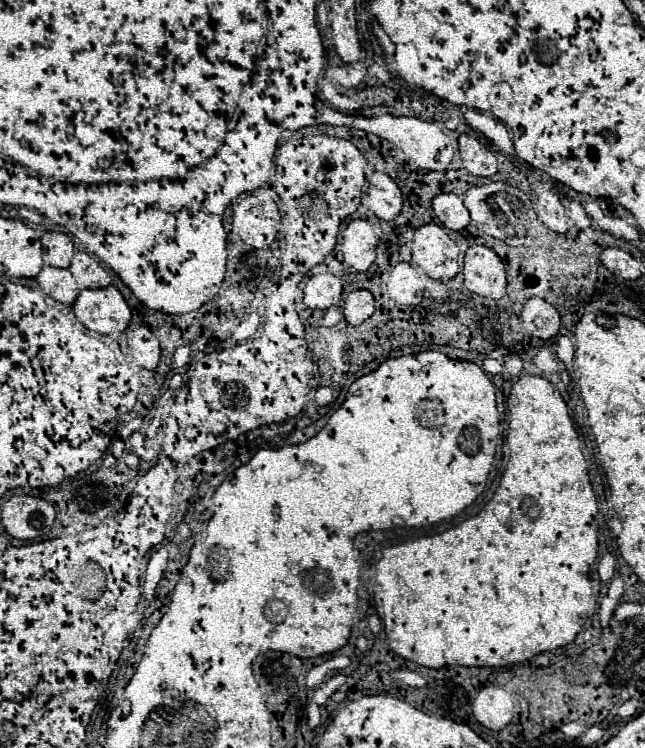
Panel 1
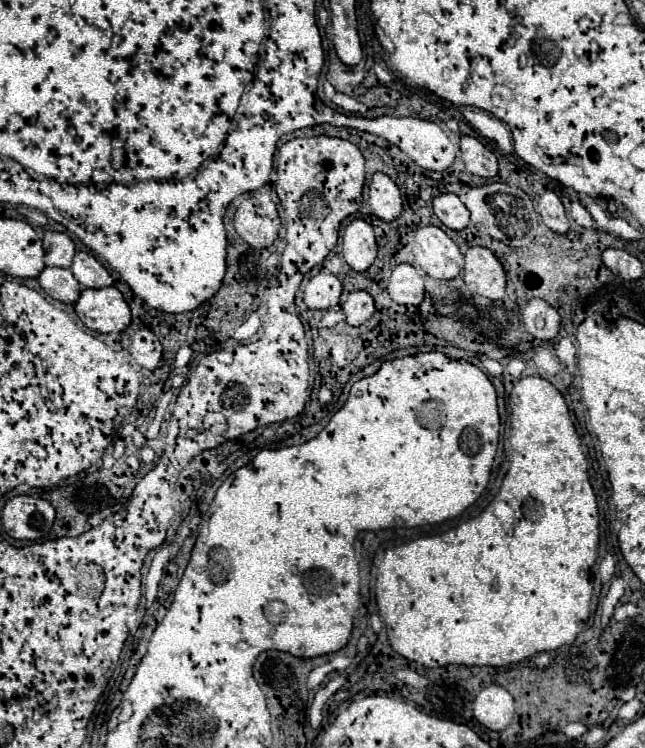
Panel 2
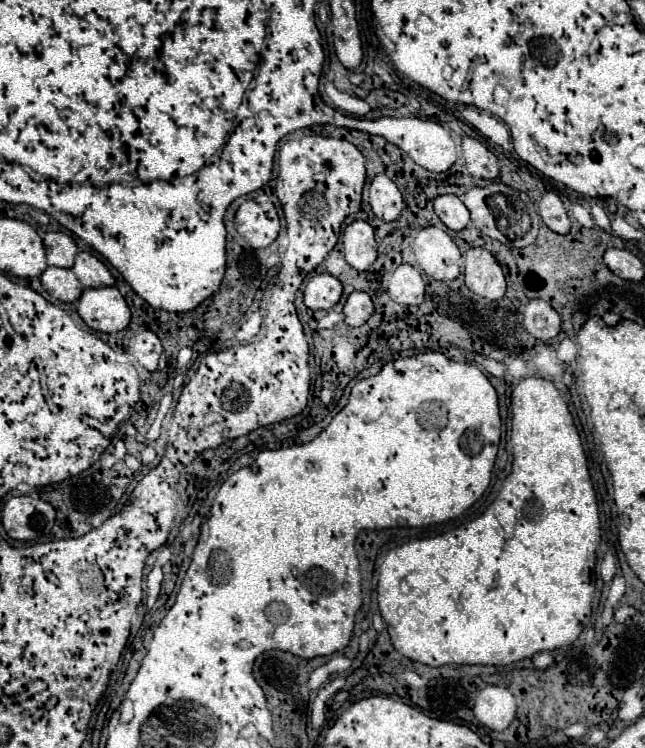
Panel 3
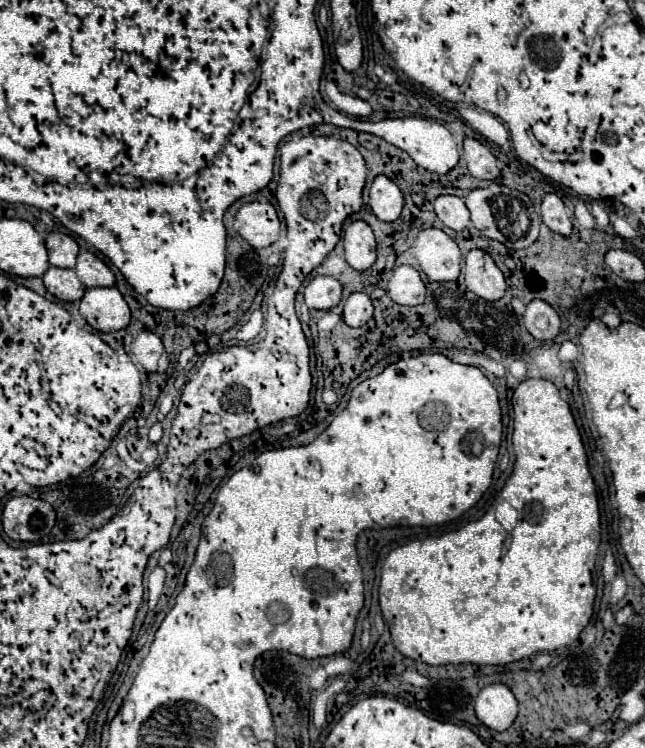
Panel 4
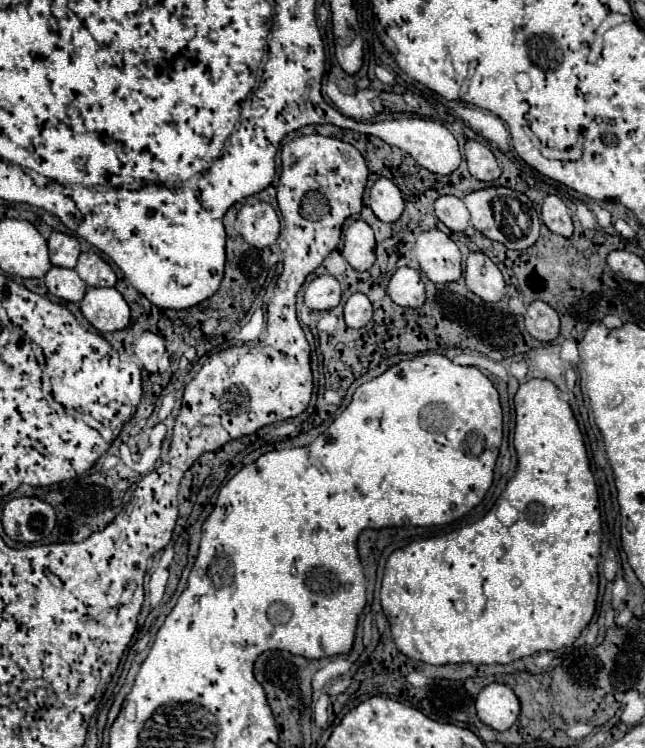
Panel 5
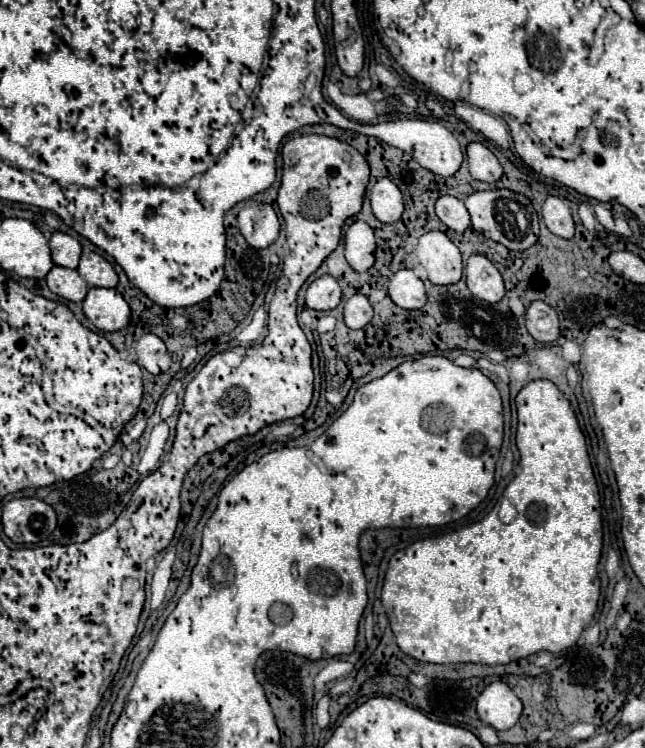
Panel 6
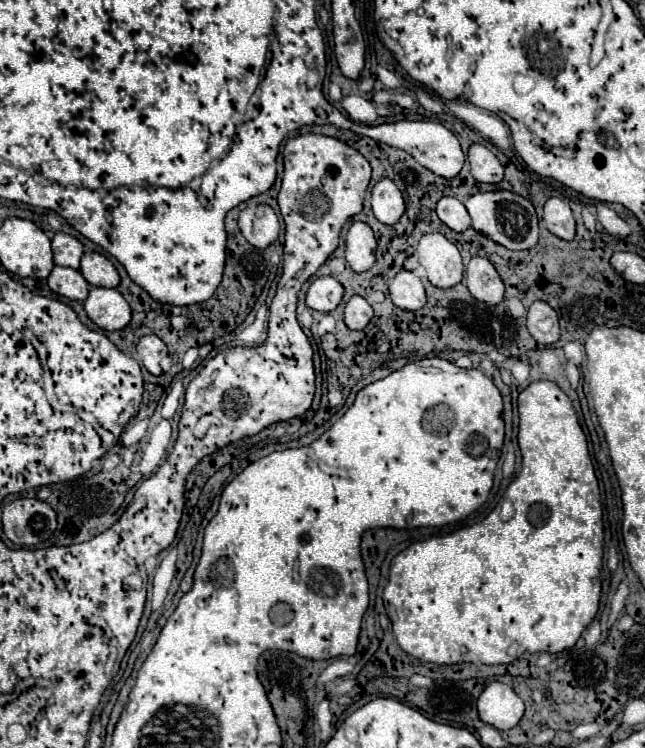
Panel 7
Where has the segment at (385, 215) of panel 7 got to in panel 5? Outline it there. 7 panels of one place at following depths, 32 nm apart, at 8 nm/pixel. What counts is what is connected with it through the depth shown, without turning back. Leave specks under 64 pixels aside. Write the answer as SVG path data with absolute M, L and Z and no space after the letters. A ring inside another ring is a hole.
M378 178L370 188L370 208L382 222L396 222L404 210L402 192L388 178Z

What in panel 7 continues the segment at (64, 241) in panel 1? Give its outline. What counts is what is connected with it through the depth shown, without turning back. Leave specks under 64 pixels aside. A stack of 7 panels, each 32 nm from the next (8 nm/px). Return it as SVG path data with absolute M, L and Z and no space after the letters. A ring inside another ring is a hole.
M56 232L52 238L52 254L54 254L54 262L58 266L78 268L84 248L74 236L64 234L64 232Z

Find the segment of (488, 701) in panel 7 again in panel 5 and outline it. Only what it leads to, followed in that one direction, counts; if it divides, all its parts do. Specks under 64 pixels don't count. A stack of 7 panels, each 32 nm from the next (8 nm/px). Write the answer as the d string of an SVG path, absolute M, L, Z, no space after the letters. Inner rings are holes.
M490 684L476 698L476 714L486 726L502 732L516 722L520 702L506 684Z

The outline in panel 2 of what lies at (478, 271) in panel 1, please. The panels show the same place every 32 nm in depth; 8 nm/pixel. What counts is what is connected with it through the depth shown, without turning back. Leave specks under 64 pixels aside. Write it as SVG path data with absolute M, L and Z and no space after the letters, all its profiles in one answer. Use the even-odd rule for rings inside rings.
M472 246L464 254L464 280L474 294L490 300L504 298L506 274L500 260L484 246Z

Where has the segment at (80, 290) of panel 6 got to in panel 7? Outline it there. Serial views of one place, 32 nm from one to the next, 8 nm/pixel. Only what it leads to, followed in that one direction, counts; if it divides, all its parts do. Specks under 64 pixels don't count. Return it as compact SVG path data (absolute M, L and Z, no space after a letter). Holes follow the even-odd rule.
M54 266L54 270L48 276L48 286L52 292L76 302L86 300L90 292L90 284L84 280L84 276L78 270L62 266Z

